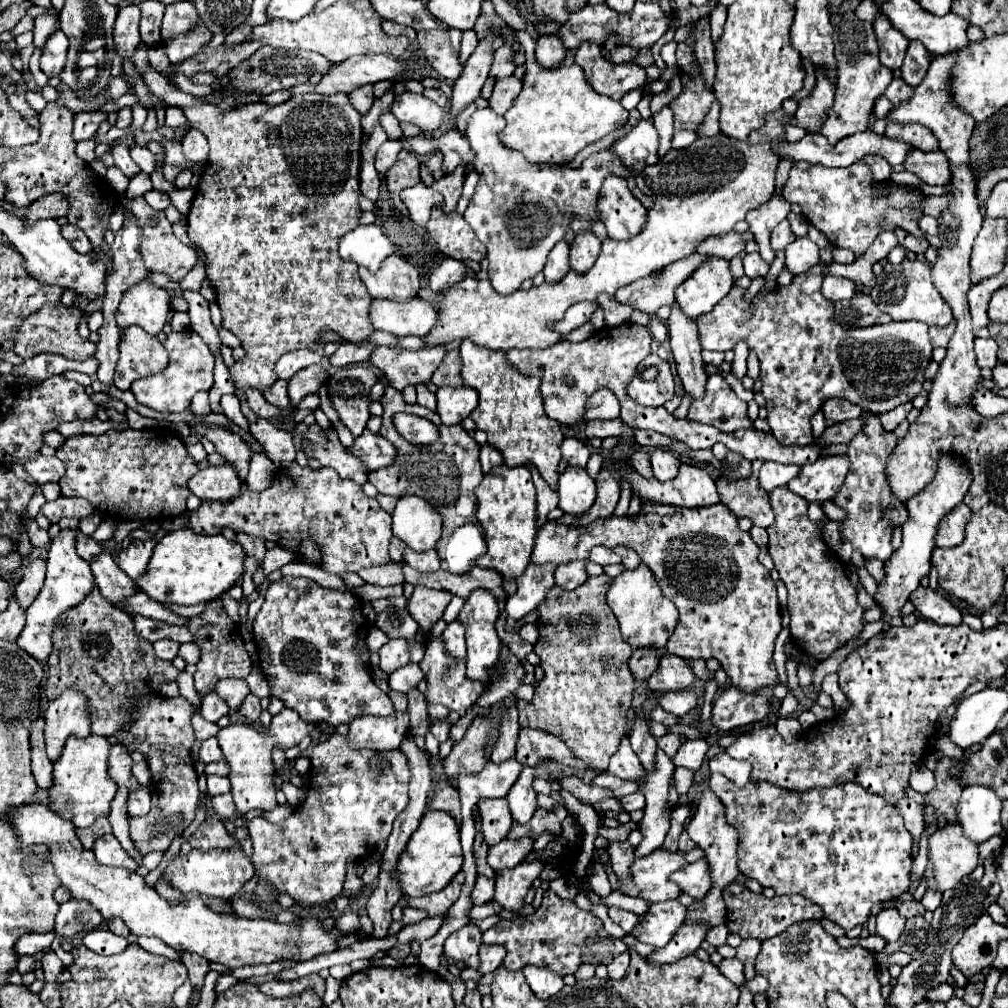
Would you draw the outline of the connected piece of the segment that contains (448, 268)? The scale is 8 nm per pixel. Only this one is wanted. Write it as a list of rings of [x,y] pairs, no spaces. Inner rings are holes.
[[[446,258],[436,270],[434,274],[430,276],[428,280],[428,286],[430,290],[434,292],[442,292],[442,290],[448,290],[450,286],[458,284],[462,278],[466,276],[474,276],[474,272],[470,268],[466,268],[460,260],[452,260],[452,258]]]

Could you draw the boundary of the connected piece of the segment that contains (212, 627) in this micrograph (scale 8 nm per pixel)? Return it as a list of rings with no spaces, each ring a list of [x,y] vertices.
[[[220,598],[214,602],[206,602],[202,614],[188,618],[186,628],[194,634],[194,642],[200,646],[200,662],[196,664],[196,692],[200,696],[212,692],[214,684],[222,678],[246,678],[250,674],[250,656],[244,648],[244,640],[240,636],[240,628],[226,614]]]

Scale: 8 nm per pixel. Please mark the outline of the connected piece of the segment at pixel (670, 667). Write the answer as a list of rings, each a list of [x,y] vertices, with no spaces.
[[[664,654],[660,660],[658,670],[646,680],[648,690],[654,694],[664,694],[670,690],[686,690],[692,686],[696,676],[692,674],[690,666],[672,654]]]

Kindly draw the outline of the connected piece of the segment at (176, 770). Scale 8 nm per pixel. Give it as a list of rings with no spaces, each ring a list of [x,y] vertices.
[[[148,696],[144,700],[144,706],[136,718],[136,722],[130,724],[128,730],[122,730],[114,736],[110,736],[112,744],[124,744],[130,752],[142,752],[146,756],[148,768],[152,772],[150,782],[150,794],[152,794],[152,810],[150,814],[142,818],[128,818],[130,822],[130,838],[134,840],[134,846],[142,854],[148,854],[152,850],[166,852],[168,846],[176,836],[184,832],[184,828],[190,826],[194,816],[200,810],[200,788],[198,788],[198,774],[190,766],[190,746],[194,742],[192,732],[192,704],[184,696],[166,698],[166,696]]]

